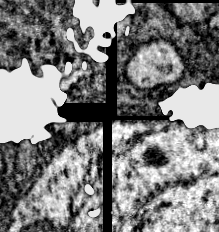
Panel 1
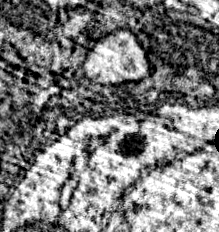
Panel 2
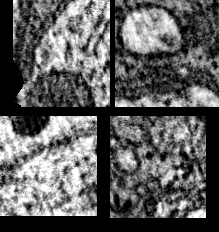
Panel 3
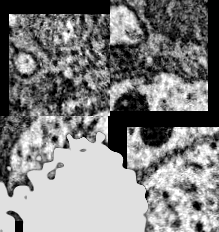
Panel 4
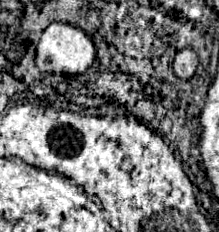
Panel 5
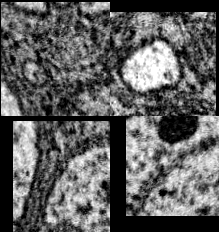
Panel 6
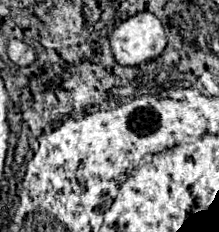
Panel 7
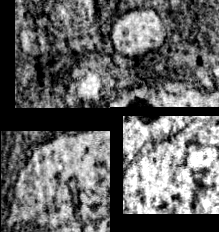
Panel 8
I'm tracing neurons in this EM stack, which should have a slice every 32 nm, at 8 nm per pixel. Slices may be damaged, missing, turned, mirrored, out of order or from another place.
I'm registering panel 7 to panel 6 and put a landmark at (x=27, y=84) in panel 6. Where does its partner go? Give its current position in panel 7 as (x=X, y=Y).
(x=12, y=66)

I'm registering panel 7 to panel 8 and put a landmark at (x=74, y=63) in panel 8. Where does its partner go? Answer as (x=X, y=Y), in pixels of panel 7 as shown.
(x=65, y=72)

